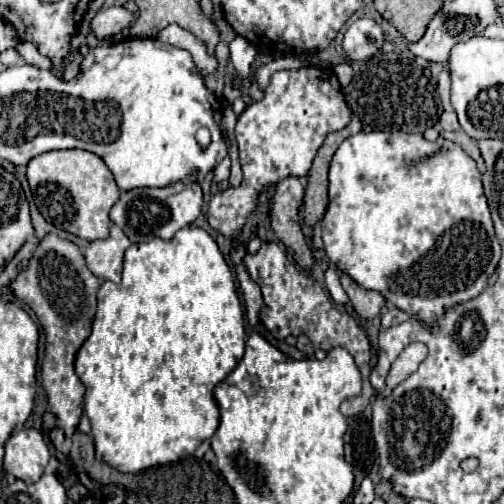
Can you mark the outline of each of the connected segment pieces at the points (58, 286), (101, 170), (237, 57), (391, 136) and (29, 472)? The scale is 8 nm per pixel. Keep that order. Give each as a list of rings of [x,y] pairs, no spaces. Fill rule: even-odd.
[[[46,233],[44,239],[40,239],[26,269],[22,269],[8,285],[10,293],[28,303],[28,307],[36,313],[46,333],[46,351],[40,369],[42,387],[46,391],[50,411],[56,415],[58,427],[62,427],[66,437],[76,431],[84,411],[84,385],[74,373],[74,357],[78,347],[90,335],[98,287],[100,279],[90,273],[80,249],[72,241],[60,239],[54,233]]]
[[[84,149],[48,151],[30,159],[26,175],[34,193],[34,203],[48,223],[86,241],[108,237],[108,211],[120,197],[120,189],[114,181],[114,175],[96,153]]]
[[[236,35],[236,39],[230,43],[230,59],[236,67],[236,75],[242,79],[242,87],[248,87],[248,75],[250,75],[250,65],[256,57],[256,47],[248,43],[244,37]]]
[[[370,131],[370,133],[356,133],[342,141],[342,145],[332,155],[332,163],[328,169],[328,207],[322,217],[322,239],[328,259],[350,279],[354,279],[362,289],[378,291],[386,301],[394,303],[398,309],[408,313],[410,317],[418,319],[426,327],[436,327],[436,317],[440,317],[448,307],[454,307],[458,303],[466,303],[480,295],[490,275],[494,273],[498,261],[500,261],[500,243],[494,233],[494,225],[490,219],[490,209],[486,203],[484,187],[482,187],[482,173],[476,167],[476,161],[462,151],[458,143],[446,141],[444,137],[438,137],[436,141],[426,141],[422,133],[404,133],[404,131]],[[408,161],[416,161],[414,167],[408,167]]]
[[[22,429],[6,441],[4,469],[24,483],[36,483],[48,465],[48,445],[36,429]]]

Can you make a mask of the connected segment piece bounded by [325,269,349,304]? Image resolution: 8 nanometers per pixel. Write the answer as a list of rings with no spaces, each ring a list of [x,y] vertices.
[[[328,269],[325,272],[325,285],[329,291],[331,298],[341,304],[347,304],[349,302],[348,296],[344,291],[337,270]]]

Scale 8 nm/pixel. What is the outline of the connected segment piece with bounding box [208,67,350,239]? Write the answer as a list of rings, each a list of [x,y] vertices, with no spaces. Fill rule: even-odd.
[[[302,67],[290,71],[274,71],[264,99],[244,109],[236,123],[236,141],[240,147],[240,163],[244,179],[240,187],[218,193],[210,201],[208,223],[230,239],[236,239],[246,217],[256,209],[262,187],[276,185],[288,175],[304,177],[320,143],[328,133],[350,123],[350,109],[344,101],[342,87],[332,69]]]

